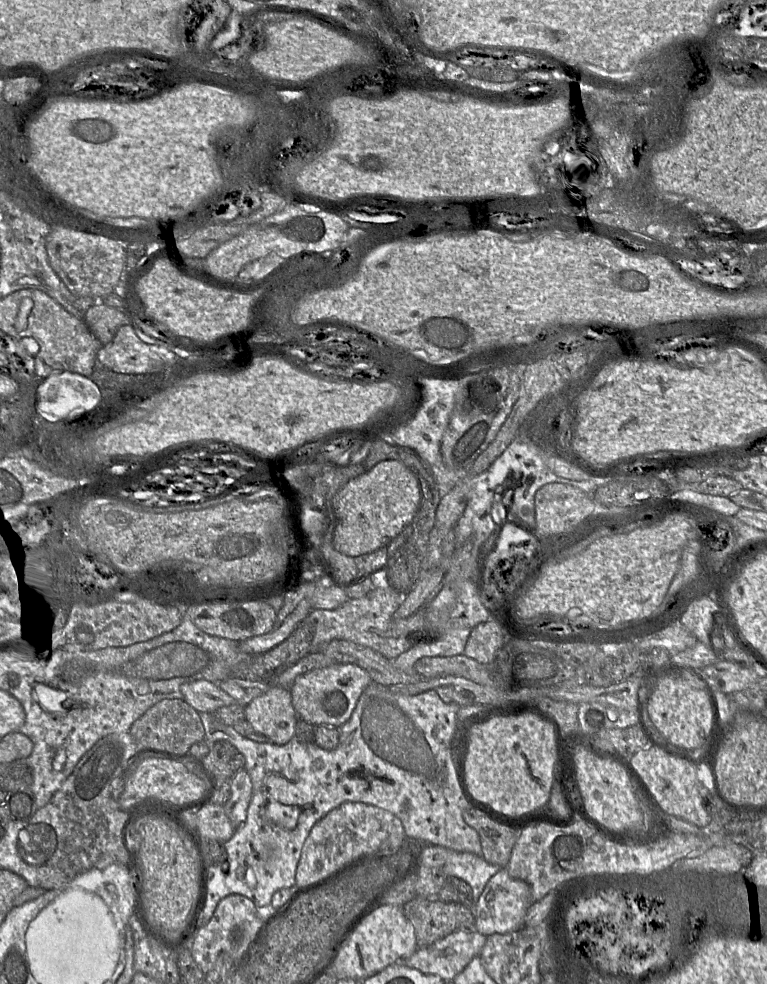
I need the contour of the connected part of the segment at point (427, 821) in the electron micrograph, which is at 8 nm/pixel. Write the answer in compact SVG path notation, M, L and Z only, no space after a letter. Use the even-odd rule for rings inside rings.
M372 681L360 695L350 719L338 728L339 742L333 750L302 742L296 737L284 745L256 742L222 722L215 713L198 712L205 736L203 741L190 748L191 761L204 766L202 760L213 744L226 740L243 754L245 769L252 782L247 818L223 844L227 860L208 866L207 897L198 928L207 924L219 902L228 895L243 895L257 908L262 908L271 905L277 890L295 886L297 865L311 829L327 813L345 802L365 803L389 811L400 819L408 841L419 843L419 846L442 846L482 856L479 835L463 817L469 799L460 776L460 744L464 737L459 728L457 708L456 705L447 705L434 689L422 689L413 683L385 686Z

